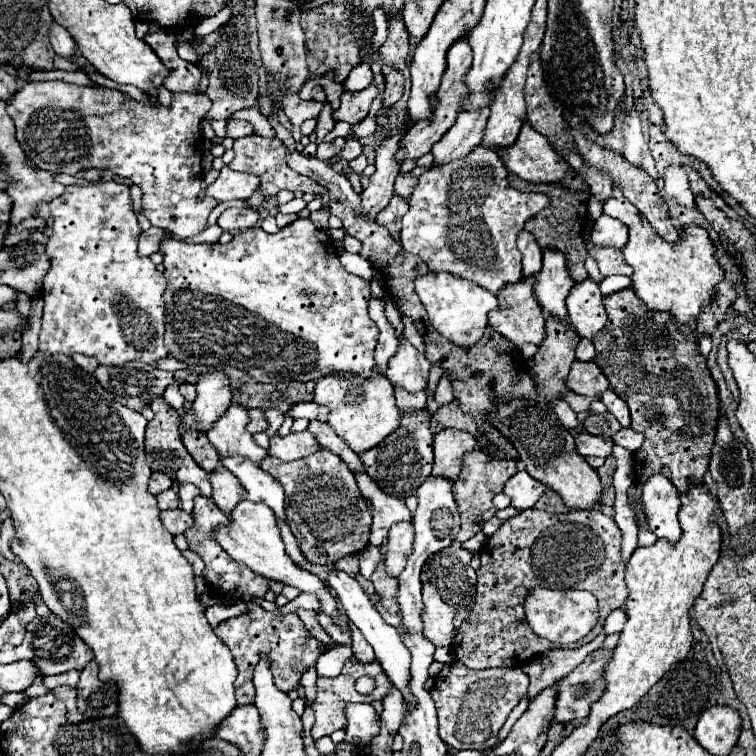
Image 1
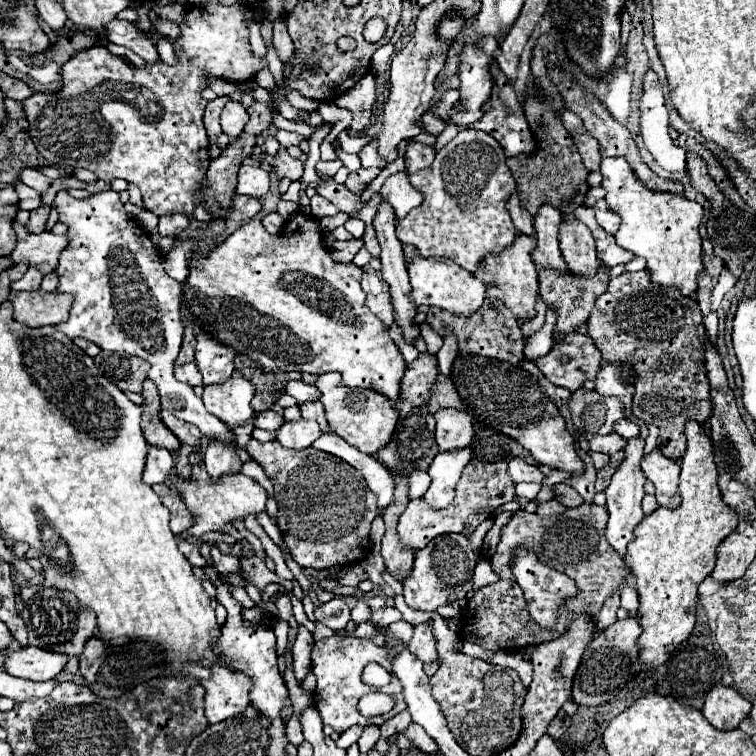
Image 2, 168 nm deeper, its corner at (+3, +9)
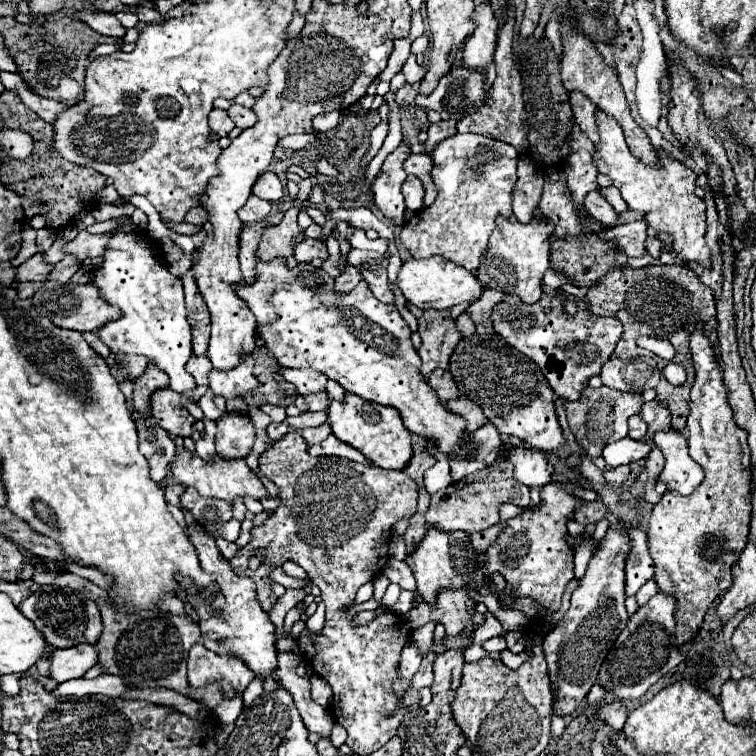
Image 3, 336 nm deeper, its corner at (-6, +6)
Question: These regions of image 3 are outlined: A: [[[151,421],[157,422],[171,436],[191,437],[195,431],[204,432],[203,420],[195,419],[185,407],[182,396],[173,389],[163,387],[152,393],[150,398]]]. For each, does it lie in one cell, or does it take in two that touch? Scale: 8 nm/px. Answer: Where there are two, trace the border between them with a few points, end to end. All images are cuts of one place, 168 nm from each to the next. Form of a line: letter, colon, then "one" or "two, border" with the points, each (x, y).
A: one

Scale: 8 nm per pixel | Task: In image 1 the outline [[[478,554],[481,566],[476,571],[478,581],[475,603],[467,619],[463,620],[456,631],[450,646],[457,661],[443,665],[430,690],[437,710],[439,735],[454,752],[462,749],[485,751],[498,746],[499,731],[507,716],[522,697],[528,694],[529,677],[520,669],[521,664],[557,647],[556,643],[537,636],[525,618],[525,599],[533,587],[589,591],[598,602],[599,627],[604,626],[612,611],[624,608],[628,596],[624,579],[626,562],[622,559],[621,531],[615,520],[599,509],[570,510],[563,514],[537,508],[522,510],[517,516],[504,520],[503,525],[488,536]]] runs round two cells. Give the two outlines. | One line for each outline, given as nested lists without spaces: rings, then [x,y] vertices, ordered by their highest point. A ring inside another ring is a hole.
[[[537,508],[522,510],[517,516],[513,516],[509,519],[504,520],[503,525],[493,533],[493,535],[488,536],[485,544],[483,545],[483,549],[478,551],[480,560],[480,569],[476,571],[476,575],[478,578],[477,586],[476,586],[476,596],[475,603],[473,608],[471,608],[471,612],[469,612],[469,616],[467,619],[463,620],[459,630],[456,631],[456,635],[454,637],[453,643],[450,646],[450,650],[455,654],[458,662],[465,664],[469,669],[474,670],[483,670],[490,668],[509,668],[509,667],[518,667],[521,664],[526,663],[529,658],[534,658],[534,656],[538,656],[542,653],[546,653],[553,649],[553,647],[557,647],[556,643],[552,641],[547,641],[547,639],[543,639],[537,634],[535,634],[529,623],[527,623],[527,619],[525,618],[524,612],[524,603],[527,595],[529,595],[529,591],[533,589],[533,587],[545,587],[546,589],[553,590],[586,590],[591,593],[598,602],[599,609],[599,618],[597,621],[597,625],[599,627],[603,627],[605,624],[605,620],[608,615],[611,614],[612,611],[615,611],[619,608],[624,608],[624,603],[628,596],[628,587],[625,584],[625,571],[626,571],[626,562],[623,562],[622,559],[622,536],[621,531],[615,523],[615,520],[612,517],[609,517],[602,513],[599,509],[586,509],[586,510],[570,510],[569,512],[558,514],[551,513],[545,510],[539,510]]]
[[[461,662],[443,665],[430,695],[438,715],[439,735],[450,749],[485,751],[499,744],[499,731],[512,709],[528,694],[529,677],[518,667],[469,669]]]

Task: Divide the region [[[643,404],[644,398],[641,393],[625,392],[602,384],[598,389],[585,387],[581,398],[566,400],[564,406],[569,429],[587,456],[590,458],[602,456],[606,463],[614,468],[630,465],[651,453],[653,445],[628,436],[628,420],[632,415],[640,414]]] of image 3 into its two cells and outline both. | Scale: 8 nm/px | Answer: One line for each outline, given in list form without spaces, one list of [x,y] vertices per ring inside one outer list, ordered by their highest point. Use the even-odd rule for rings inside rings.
[[[604,384],[598,389],[585,387],[581,398],[564,403],[569,429],[575,441],[586,451],[588,457],[601,457],[603,448],[628,436],[628,420],[640,414],[644,398],[641,393],[612,389]]]
[[[627,436],[625,439],[606,445],[603,448],[602,457],[612,468],[630,465],[634,461],[649,456],[652,447],[653,445],[644,440],[631,439]]]

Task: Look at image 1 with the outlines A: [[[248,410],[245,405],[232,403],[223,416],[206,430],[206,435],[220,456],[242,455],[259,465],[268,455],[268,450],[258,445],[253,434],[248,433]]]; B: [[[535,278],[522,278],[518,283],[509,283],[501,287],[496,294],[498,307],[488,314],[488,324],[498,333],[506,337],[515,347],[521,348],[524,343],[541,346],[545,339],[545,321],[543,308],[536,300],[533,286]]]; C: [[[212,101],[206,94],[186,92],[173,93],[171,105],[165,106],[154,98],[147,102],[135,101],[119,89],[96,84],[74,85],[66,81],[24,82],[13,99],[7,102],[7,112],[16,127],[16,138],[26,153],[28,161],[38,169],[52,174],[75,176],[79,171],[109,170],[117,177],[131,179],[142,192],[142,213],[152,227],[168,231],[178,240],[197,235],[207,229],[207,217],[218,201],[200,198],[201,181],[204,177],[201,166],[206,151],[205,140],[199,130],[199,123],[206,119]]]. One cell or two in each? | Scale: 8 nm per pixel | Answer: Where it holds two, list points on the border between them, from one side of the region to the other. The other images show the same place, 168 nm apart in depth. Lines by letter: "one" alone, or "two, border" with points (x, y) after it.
A: one
B: one
C: one

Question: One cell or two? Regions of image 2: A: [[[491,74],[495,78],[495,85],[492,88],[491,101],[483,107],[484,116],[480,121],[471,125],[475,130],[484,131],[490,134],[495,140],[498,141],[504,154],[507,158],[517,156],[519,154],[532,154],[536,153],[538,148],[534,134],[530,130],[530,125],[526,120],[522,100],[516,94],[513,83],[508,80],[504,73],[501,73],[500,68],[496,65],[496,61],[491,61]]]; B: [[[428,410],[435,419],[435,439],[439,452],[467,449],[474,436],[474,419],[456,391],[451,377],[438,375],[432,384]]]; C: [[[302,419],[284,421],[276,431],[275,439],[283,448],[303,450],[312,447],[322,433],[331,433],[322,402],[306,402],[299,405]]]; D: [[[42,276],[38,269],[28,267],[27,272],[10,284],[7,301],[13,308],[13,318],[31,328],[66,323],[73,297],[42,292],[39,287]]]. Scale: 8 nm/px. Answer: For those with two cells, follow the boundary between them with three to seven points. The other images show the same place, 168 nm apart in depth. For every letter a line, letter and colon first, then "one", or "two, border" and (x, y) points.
A: one
B: two, border (466, 411), (453, 407), (444, 407), (432, 414)
C: two, border (302, 419), (312, 418), (323, 432)
D: two, border (38, 289), (24, 290), (11, 291)

